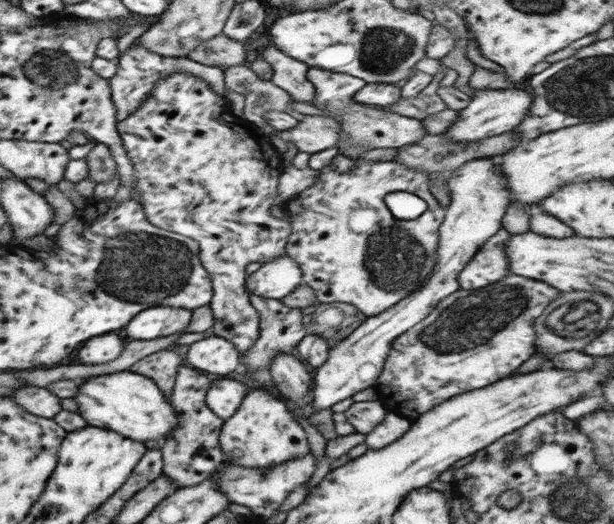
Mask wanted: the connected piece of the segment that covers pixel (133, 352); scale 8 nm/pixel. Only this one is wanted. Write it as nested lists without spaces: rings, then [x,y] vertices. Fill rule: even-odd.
[[[175,333],[175,335],[169,335],[169,337],[161,337],[161,339],[151,339],[151,341],[131,341],[125,345],[121,357],[117,357],[117,361],[111,361],[111,363],[105,363],[101,365],[101,369],[105,369],[105,373],[115,373],[115,371],[125,371],[129,369],[133,363],[137,363],[139,359],[155,353],[155,351],[161,351],[161,349],[167,349],[177,337],[181,337],[183,333]]]

